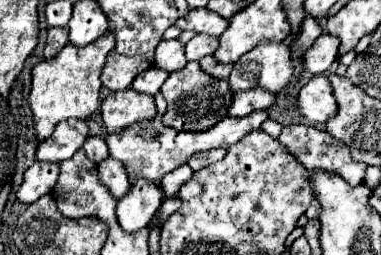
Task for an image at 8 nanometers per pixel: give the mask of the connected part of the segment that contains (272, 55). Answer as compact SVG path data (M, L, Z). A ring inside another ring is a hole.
M267 41L245 53L229 75L231 89L263 87L281 93L293 75L291 51L287 43Z

